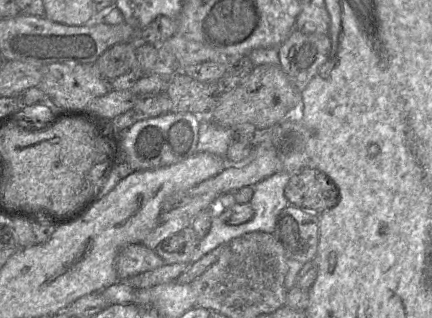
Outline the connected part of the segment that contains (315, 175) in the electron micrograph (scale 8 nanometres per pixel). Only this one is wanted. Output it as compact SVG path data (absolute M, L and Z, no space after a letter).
M310 166L293 173L284 190L289 204L321 214L338 202L338 189L323 172Z

